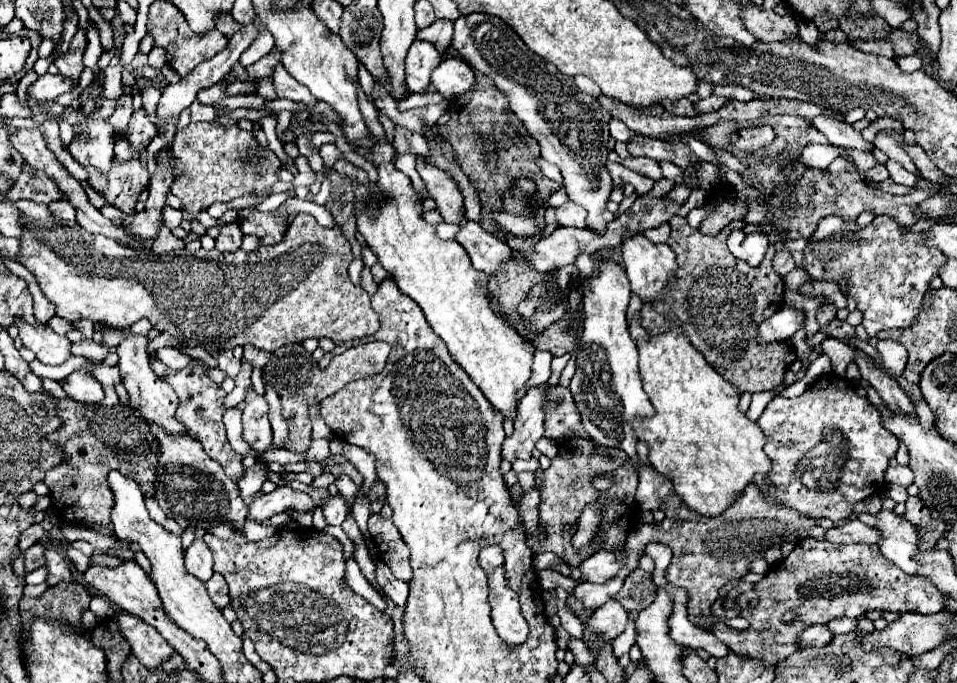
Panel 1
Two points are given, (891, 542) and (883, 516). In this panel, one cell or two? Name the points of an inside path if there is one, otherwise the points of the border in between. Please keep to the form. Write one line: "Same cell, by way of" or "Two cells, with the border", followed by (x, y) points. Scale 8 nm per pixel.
Same cell, by way of (892, 541)

